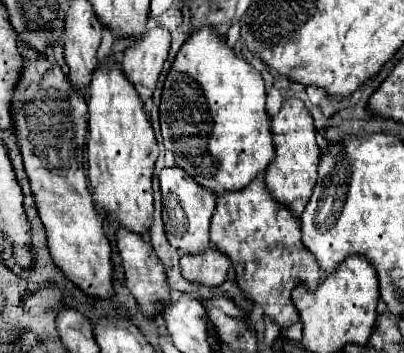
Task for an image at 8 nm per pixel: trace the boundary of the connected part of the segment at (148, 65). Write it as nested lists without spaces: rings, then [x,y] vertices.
[[[165,28],[147,30],[141,40],[135,40],[123,54],[121,70],[135,86],[141,102],[149,100],[157,88],[159,74],[167,60],[171,36]]]

